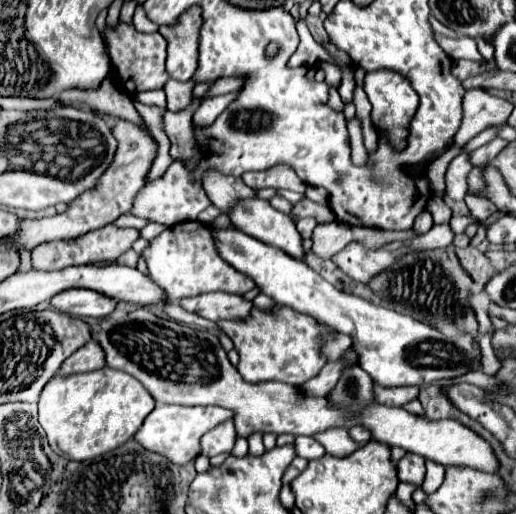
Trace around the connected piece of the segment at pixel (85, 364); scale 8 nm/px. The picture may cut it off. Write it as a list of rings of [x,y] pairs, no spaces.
[[[97,340],[87,342],[85,346],[81,346],[77,352],[73,352],[61,366],[59,374],[61,376],[69,376],[75,372],[91,372],[91,370],[99,370],[105,366],[105,352],[99,346]]]

